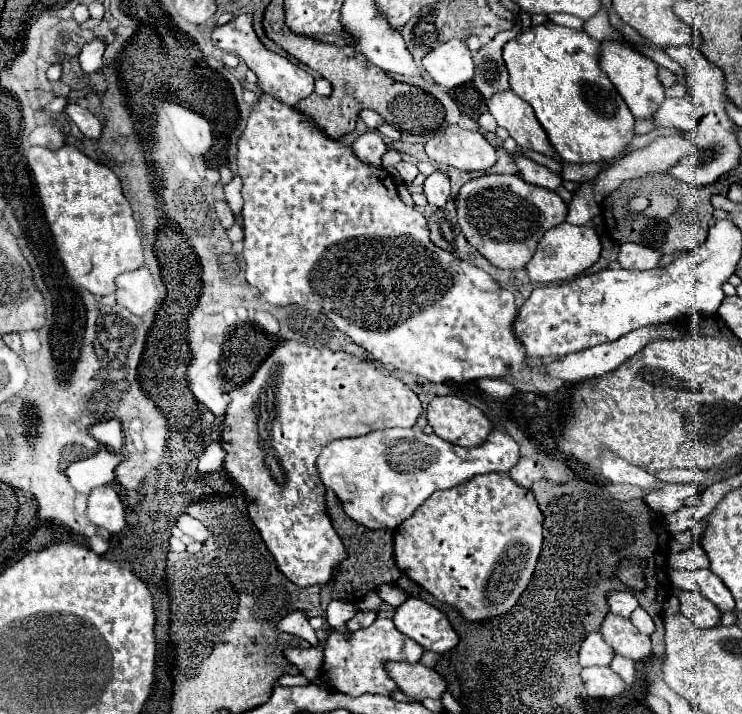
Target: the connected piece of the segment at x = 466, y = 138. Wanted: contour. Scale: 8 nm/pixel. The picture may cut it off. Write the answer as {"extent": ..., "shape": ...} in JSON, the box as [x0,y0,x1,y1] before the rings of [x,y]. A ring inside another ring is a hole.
{"extent":[426,124,498,172],"shape":[[[452,124],[444,132],[430,138],[426,142],[426,154],[440,164],[468,172],[488,170],[498,158],[498,152],[478,130],[462,128],[458,124]]]}

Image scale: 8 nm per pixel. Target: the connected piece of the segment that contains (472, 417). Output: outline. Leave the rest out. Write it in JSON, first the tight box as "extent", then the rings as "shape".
{"extent":[426,396,494,448],"shape":[[[454,396],[434,398],[426,410],[426,418],[436,436],[464,448],[484,444],[494,428],[476,406]]]}

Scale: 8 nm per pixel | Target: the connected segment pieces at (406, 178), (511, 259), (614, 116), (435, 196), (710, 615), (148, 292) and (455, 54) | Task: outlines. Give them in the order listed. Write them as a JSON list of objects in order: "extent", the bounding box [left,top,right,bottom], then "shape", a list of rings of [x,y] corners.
[{"extent":[396,162,418,184],"shape":[[[400,162],[396,166],[396,170],[398,170],[404,184],[412,184],[412,180],[418,176],[418,168],[414,164],[408,164],[408,162]]]},{"extent":[456,174,568,270],"shape":[[[488,174],[466,182],[456,198],[456,210],[466,240],[486,260],[506,270],[524,268],[534,256],[544,232],[562,224],[568,214],[568,206],[556,192],[532,186],[518,174]]]},{"extent":[504,22,634,164],"shape":[[[546,22],[532,26],[528,32],[522,32],[510,40],[504,46],[504,62],[510,74],[510,88],[534,108],[538,122],[542,124],[554,152],[562,162],[614,164],[626,154],[626,148],[634,140],[634,116],[630,114],[626,102],[612,86],[608,76],[600,70],[598,40],[592,40],[586,32]]]},{"extent":[424,172,450,208],"shape":[[[432,172],[424,182],[424,194],[430,204],[436,208],[444,208],[450,196],[450,178],[444,172]]]},{"extent":[680,590,722,628],"shape":[[[684,590],[680,596],[680,606],[682,606],[682,614],[692,620],[698,628],[714,628],[720,624],[720,616],[722,612],[716,608],[716,604],[712,604],[706,596],[702,596],[700,592],[690,592]]]},{"extent":[116,268,162,316],"shape":[[[138,268],[116,278],[116,298],[118,304],[126,306],[132,314],[144,316],[150,310],[156,310],[162,302],[162,294],[148,268]]]},{"extent":[422,40,474,88],"shape":[[[450,40],[430,50],[422,58],[422,66],[430,78],[444,88],[460,86],[474,76],[472,54],[462,40]]]}]

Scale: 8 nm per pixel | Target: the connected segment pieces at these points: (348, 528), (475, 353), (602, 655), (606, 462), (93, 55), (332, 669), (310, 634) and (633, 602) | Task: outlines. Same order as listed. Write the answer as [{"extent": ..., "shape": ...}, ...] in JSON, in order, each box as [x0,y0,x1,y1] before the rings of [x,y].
[{"extent":[326,490,402,604],"shape":[[[332,490],[326,492],[326,506],[328,506],[328,514],[332,518],[334,530],[338,532],[340,540],[346,544],[346,548],[350,552],[350,558],[344,560],[344,564],[338,566],[338,572],[334,574],[332,598],[340,598],[350,604],[358,604],[368,592],[376,590],[380,584],[396,582],[402,576],[402,572],[398,570],[398,566],[394,562],[394,530],[368,530],[368,528],[356,524],[348,514],[342,512],[342,504]]]},{"extent":[236,94,682,384],"shape":[[[262,94],[260,100],[252,106],[248,126],[242,134],[242,138],[238,140],[238,172],[236,174],[242,176],[242,180],[244,180],[244,188],[242,188],[242,196],[244,196],[244,210],[242,210],[244,252],[242,254],[244,254],[244,260],[246,260],[248,284],[256,286],[260,290],[260,294],[274,306],[300,304],[300,306],[306,306],[308,310],[314,310],[314,312],[328,316],[340,332],[348,334],[374,360],[378,360],[382,364],[392,364],[394,368],[404,370],[404,372],[414,372],[418,376],[428,378],[434,384],[470,382],[470,380],[480,380],[480,378],[506,378],[506,376],[512,376],[514,372],[524,372],[524,370],[532,370],[536,374],[542,374],[542,376],[548,376],[548,378],[560,378],[560,380],[566,380],[566,382],[580,382],[580,380],[588,380],[588,378],[596,378],[596,376],[602,376],[606,372],[612,372],[614,368],[618,368],[624,360],[628,360],[632,354],[642,350],[654,338],[680,338],[682,336],[682,330],[678,330],[672,324],[644,326],[644,328],[638,328],[630,334],[624,334],[618,340],[608,342],[604,346],[592,346],[592,348],[568,354],[568,356],[562,358],[563,360],[532,368],[528,364],[524,344],[520,344],[520,340],[516,340],[516,334],[512,332],[512,320],[516,320],[516,312],[518,312],[518,308],[514,304],[514,294],[500,288],[500,284],[494,278],[490,278],[484,270],[476,268],[472,262],[466,262],[466,260],[462,262],[462,260],[454,258],[450,252],[436,248],[428,238],[426,218],[414,206],[406,206],[398,198],[396,184],[384,168],[372,168],[372,166],[362,164],[360,160],[356,160],[352,156],[352,152],[346,144],[332,140],[332,138],[326,138],[306,116],[302,116],[294,108],[274,100],[268,94]]]},{"extent":[578,632,614,666],"shape":[[[592,632],[582,642],[578,658],[582,666],[608,666],[614,658],[614,650],[602,640],[600,632]]]},{"extent":[600,452,666,494],"shape":[[[602,452],[600,472],[602,472],[602,476],[608,478],[610,482],[614,482],[614,480],[630,482],[630,484],[634,484],[634,486],[640,486],[640,488],[646,490],[648,494],[650,494],[650,492],[658,492],[658,490],[662,490],[662,488],[666,486],[660,478],[656,478],[656,476],[648,474],[646,470],[640,470],[640,468],[636,468],[636,466],[632,466],[632,464],[626,464],[624,460],[620,460],[618,456],[614,456],[614,454],[610,454],[610,452]]]},{"extent":[78,40,104,74],"shape":[[[94,40],[90,44],[86,44],[78,56],[80,68],[84,74],[92,74],[98,72],[102,66],[102,54],[104,54],[104,42],[102,40]]]},{"extent":[322,616,422,696],"shape":[[[378,616],[370,628],[352,632],[350,638],[334,632],[330,634],[326,648],[324,648],[324,666],[322,666],[322,678],[334,688],[336,692],[344,692],[350,696],[360,696],[364,692],[372,694],[384,694],[388,696],[392,690],[396,690],[396,684],[388,678],[382,664],[386,660],[400,660],[400,662],[418,662],[422,656],[422,646],[418,646],[408,636],[400,634],[390,618]]]},{"extent":[278,612,320,646],"shape":[[[292,612],[292,614],[288,614],[286,618],[282,618],[282,620],[278,622],[278,630],[288,632],[288,634],[294,634],[294,636],[300,636],[300,638],[308,640],[310,646],[320,644],[318,636],[316,636],[316,632],[312,630],[312,626],[308,624],[304,612]]]},{"extent":[608,592,638,618],"shape":[[[612,592],[608,596],[608,604],[610,604],[610,612],[622,618],[630,618],[630,614],[638,608],[638,600],[630,592]]]}]

